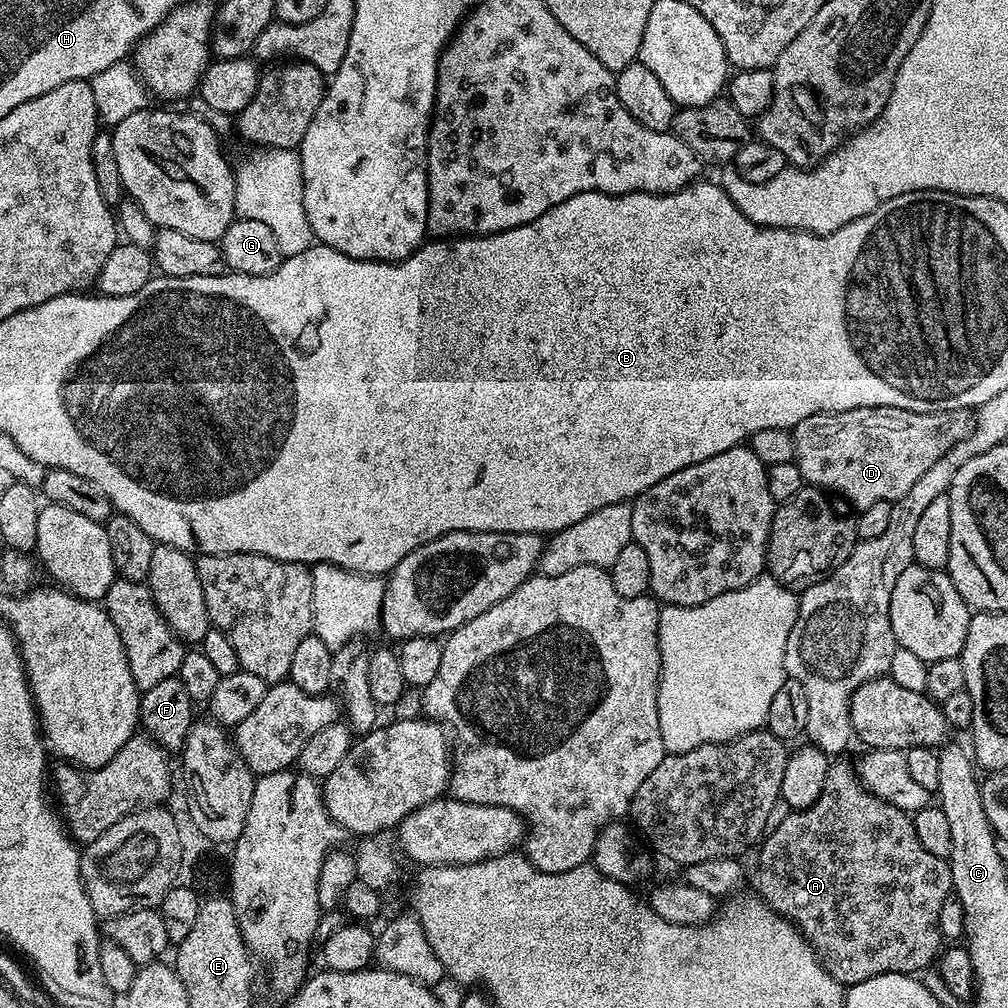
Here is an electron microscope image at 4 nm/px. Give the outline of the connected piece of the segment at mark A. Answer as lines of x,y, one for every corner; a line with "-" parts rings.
836,758
831,761
828,765
828,773
826,774
826,782
822,786
822,794
816,801
811,804
808,808
802,808
799,810
789,811
787,814
789,816
784,816
776,824
776,829
769,831
767,835
763,837
762,843
759,845
760,857
756,860
756,888
755,891
758,893
761,900
764,903
770,905
774,911
779,914
779,916
784,916
788,920
792,921
793,924
799,928
801,934
803,934
806,939
808,939
808,945
814,949
816,956
822,962
822,966
838,983
845,986
851,986
857,984
858,982
866,982
866,978
874,978
878,974
886,974
887,972
906,972
909,974
920,974
925,971
928,967
927,964
937,959
942,951
942,937
940,934
940,927
938,926
938,913
942,910
942,902
946,902
948,896
953,895
952,890
952,868
949,866
947,859
943,856
935,856
930,854
930,850
925,850
922,846
922,842
918,842
918,834
914,834
914,822
912,821
912,816
909,813
898,810
898,806
890,806
882,798
878,798
874,793
868,791
860,782
859,776
856,774
855,767
850,763
847,764
846,761
840,760
844,758

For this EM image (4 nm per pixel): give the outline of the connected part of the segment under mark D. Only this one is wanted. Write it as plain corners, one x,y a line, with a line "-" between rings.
855,408
845,412
819,412
810,418
802,418
802,422
791,429
796,451
794,463
800,467
809,485
829,493
841,492
853,504
853,509
859,510
879,500
902,498
934,462
941,460
959,440
966,439
973,427
973,417
964,410
911,412
901,408

